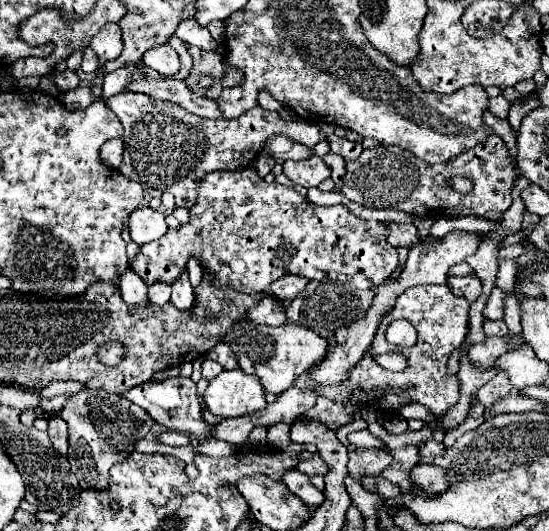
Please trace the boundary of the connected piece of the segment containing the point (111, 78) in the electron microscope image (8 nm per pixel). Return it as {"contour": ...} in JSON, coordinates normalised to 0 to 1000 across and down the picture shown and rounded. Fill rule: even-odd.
{"contour":[[[259,121],[251,124],[226,124],[226,128],[215,128],[208,136],[197,136],[189,143],[189,185],[200,185],[208,177],[219,177],[226,173],[226,158],[240,154],[240,151],[259,151],[259,136],[255,136]]]}

